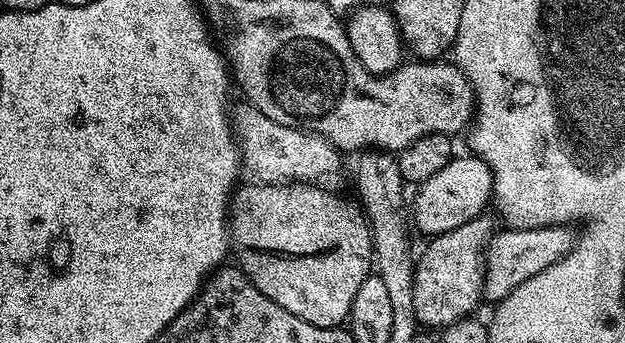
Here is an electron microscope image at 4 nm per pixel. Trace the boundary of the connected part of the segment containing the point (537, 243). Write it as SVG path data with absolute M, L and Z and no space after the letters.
M572 226L559 227L518 227L504 229L490 239L485 256L485 286L483 295L493 305L506 299L511 292L519 289L523 281L531 281L539 273L543 273L555 261L559 261L575 245L575 231Z

